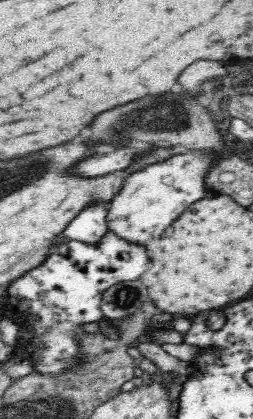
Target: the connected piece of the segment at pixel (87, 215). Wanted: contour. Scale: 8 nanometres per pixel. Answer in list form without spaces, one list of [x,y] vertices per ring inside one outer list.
[[[96,199],[87,204],[52,240],[49,240],[45,258],[52,254],[53,249],[61,243],[76,240],[79,243],[94,244],[107,230],[109,202]]]

